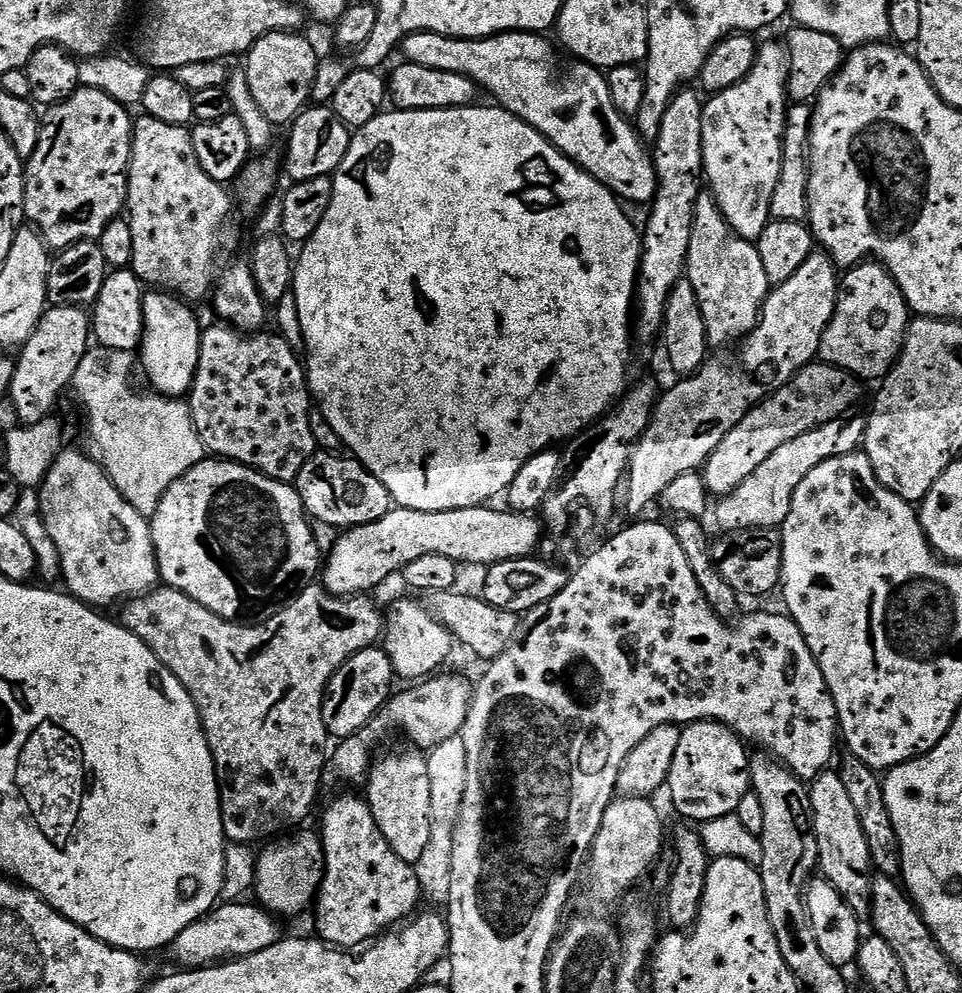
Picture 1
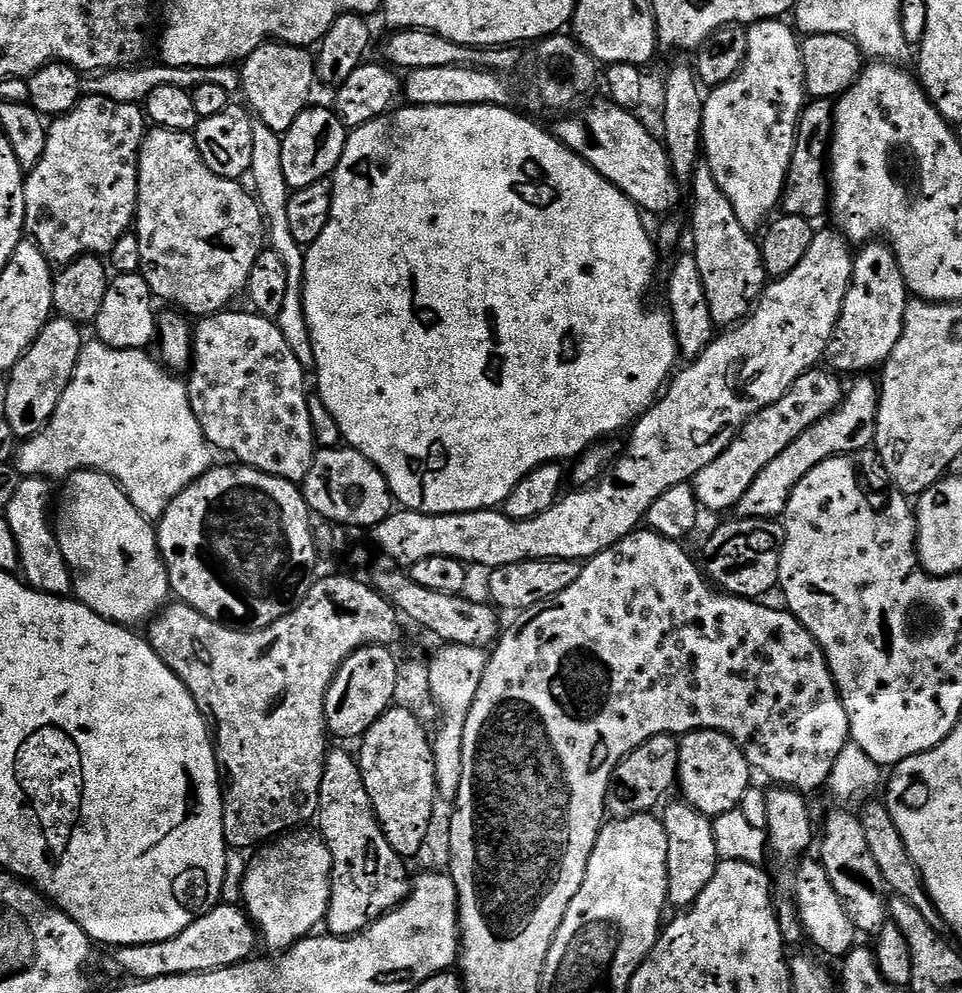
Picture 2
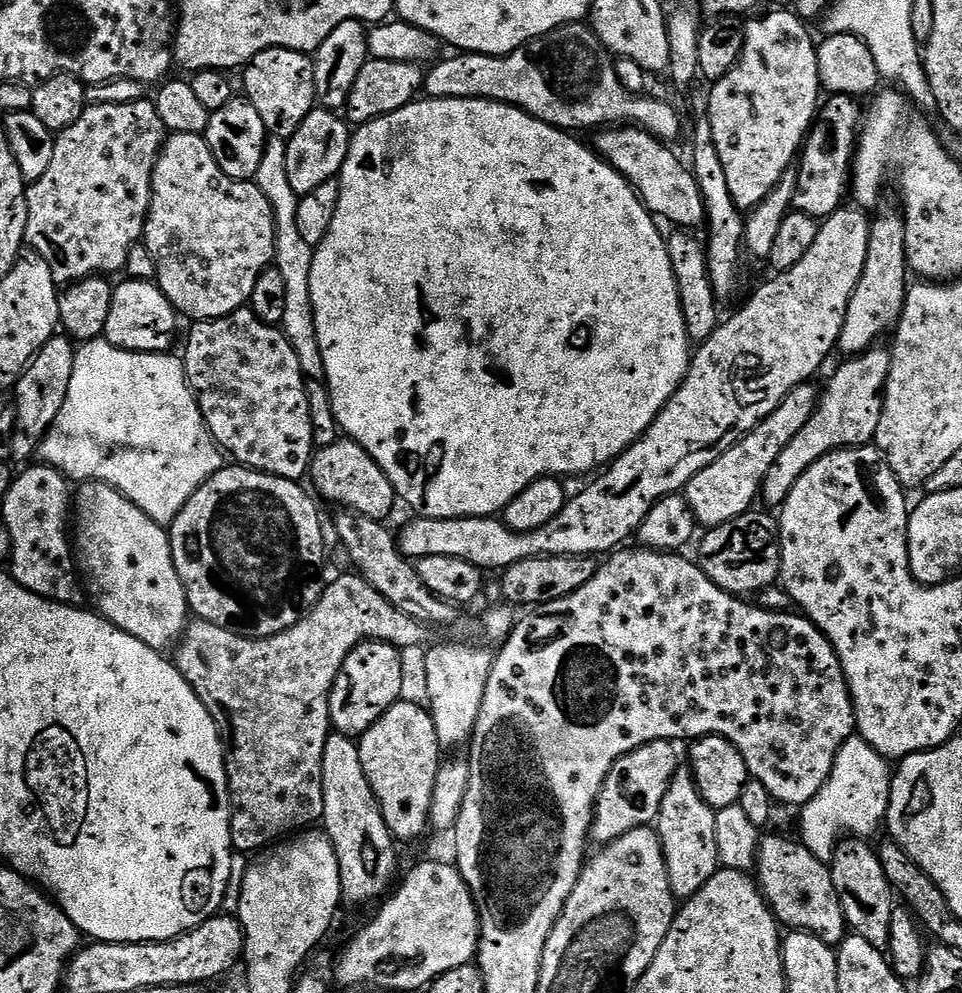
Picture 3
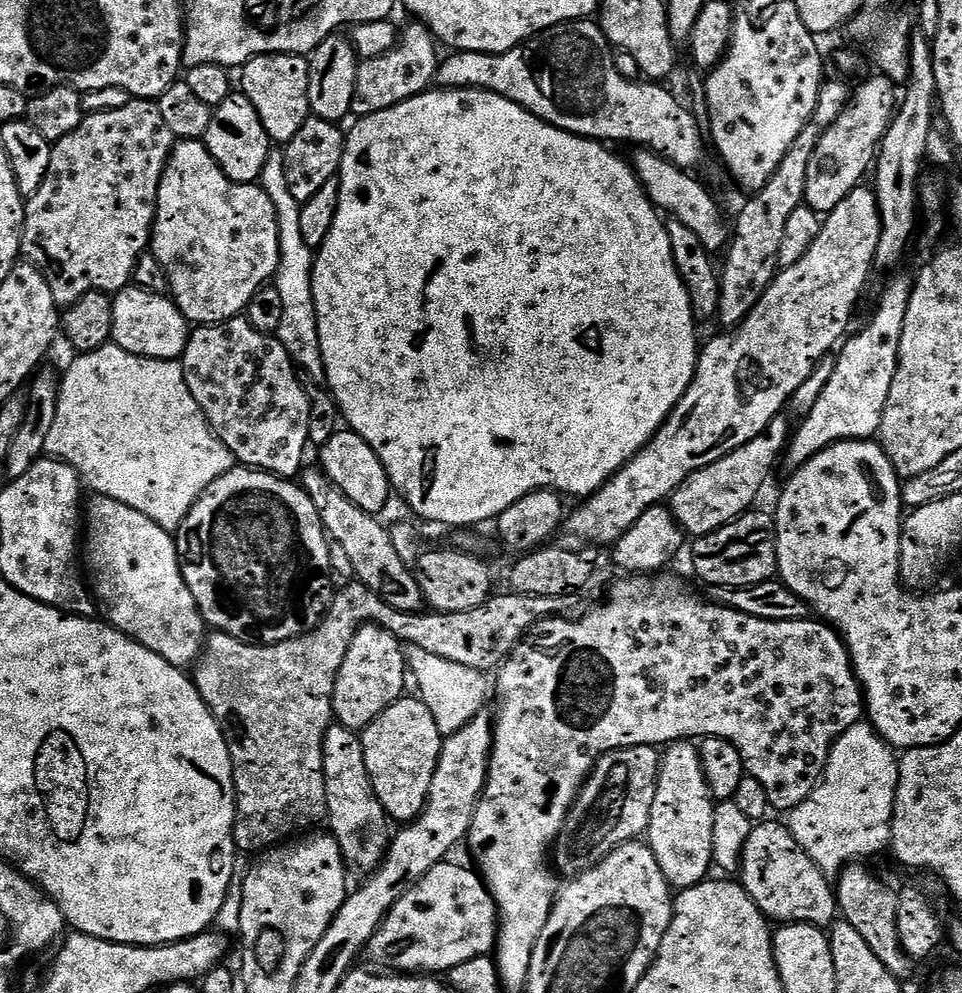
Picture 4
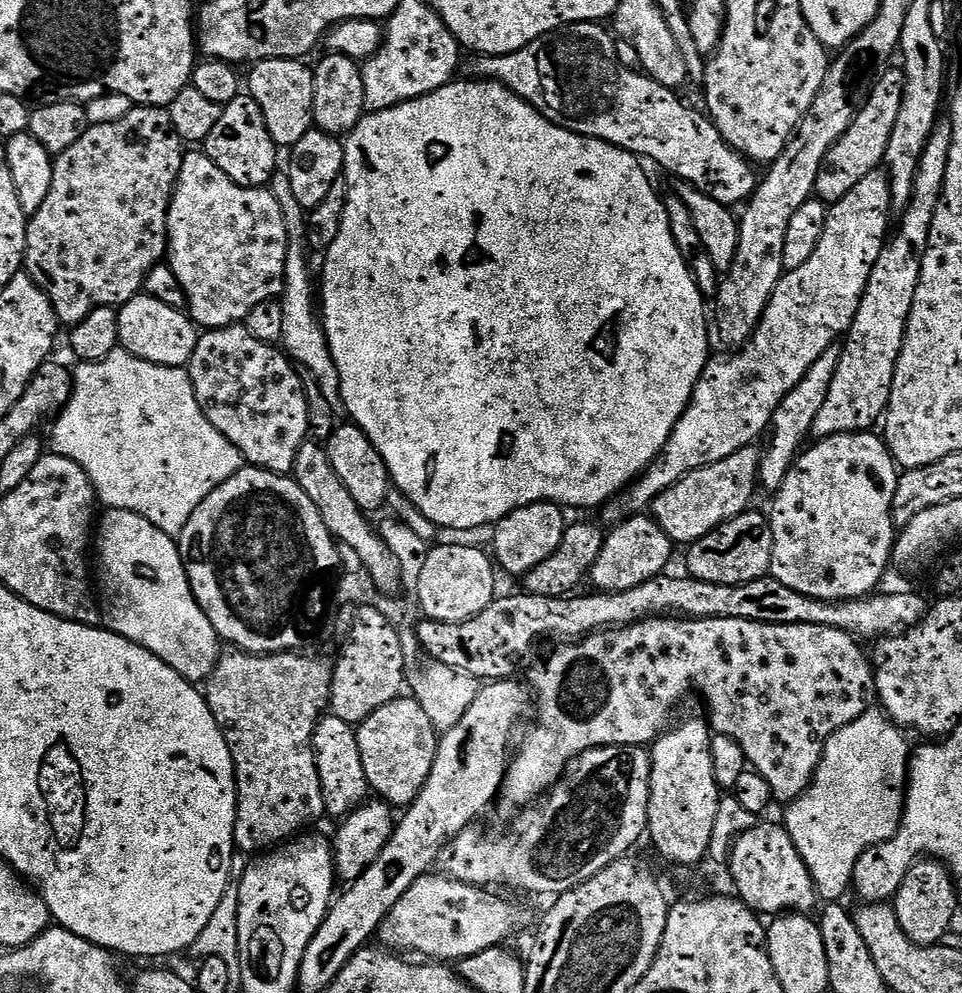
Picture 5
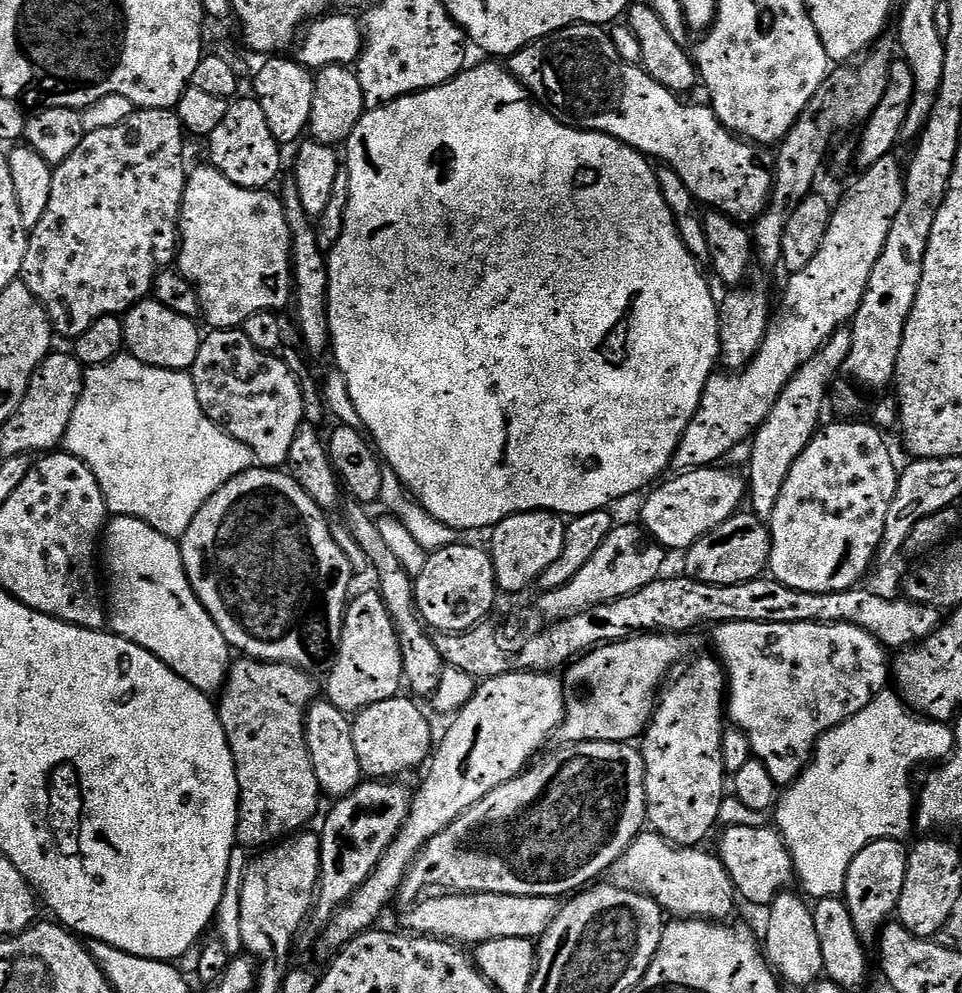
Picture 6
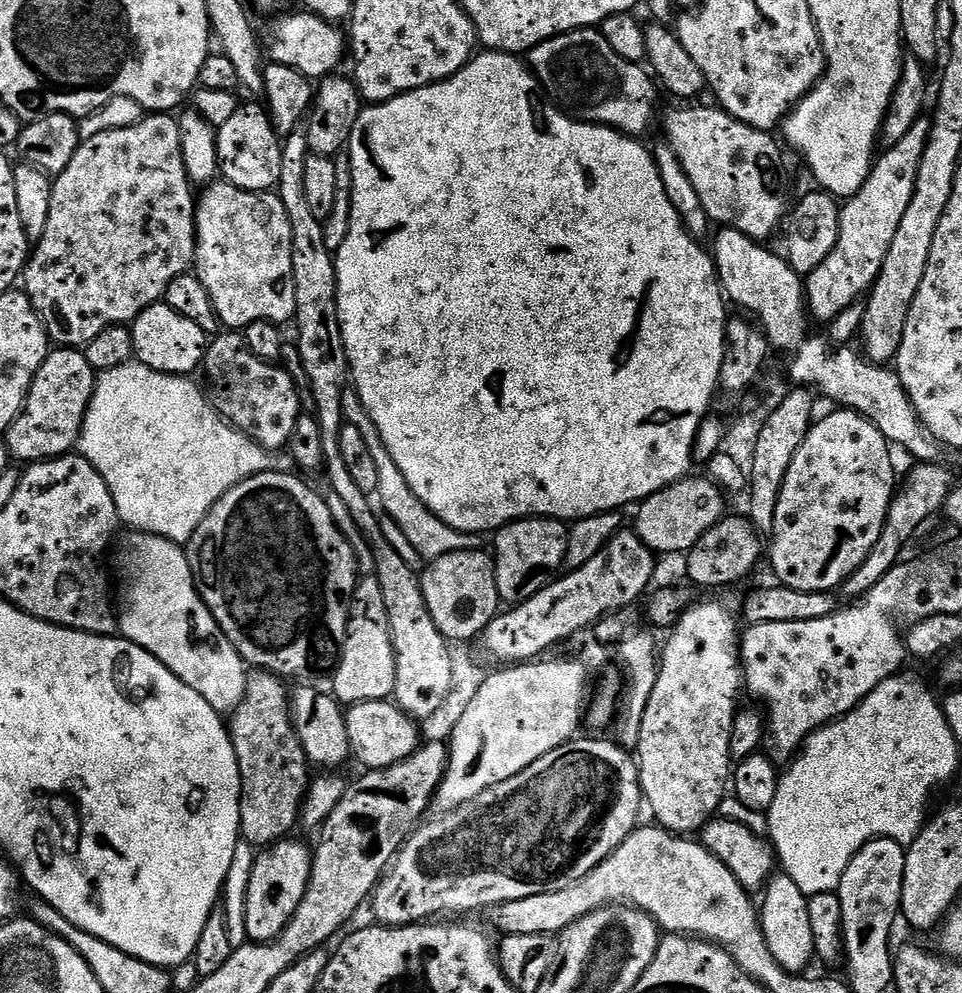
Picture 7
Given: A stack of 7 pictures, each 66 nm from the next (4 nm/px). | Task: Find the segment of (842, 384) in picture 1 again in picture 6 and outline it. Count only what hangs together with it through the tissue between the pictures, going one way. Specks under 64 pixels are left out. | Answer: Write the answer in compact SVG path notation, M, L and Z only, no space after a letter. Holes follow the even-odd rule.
M709 466L681 471L676 474L680 476L674 477L673 480L665 479L663 483L653 487L647 493L647 496L649 495L648 501L645 502L639 519L642 521L643 527L647 528L648 533L651 534L652 539L659 542L664 549L681 548L681 550L687 550L693 548L702 537L708 536L715 528L722 526L722 522L726 522L731 516L737 515L741 511L742 505L740 503L743 500L745 503L746 500L745 477L743 480L738 473L727 472L726 469L720 467L724 466Z

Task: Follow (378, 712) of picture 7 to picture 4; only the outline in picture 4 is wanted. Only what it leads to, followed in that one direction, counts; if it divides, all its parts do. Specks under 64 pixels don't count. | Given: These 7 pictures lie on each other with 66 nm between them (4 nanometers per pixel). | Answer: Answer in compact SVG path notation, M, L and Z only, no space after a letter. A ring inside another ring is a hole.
M404 696L396 700L382 712L361 733L363 753L365 755L367 773L370 774L371 785L374 786L375 796L384 808L385 815L398 821L398 824L411 823L420 816L422 809L427 804L429 788L434 778L434 770L440 761L444 737L438 730L437 722L423 700Z

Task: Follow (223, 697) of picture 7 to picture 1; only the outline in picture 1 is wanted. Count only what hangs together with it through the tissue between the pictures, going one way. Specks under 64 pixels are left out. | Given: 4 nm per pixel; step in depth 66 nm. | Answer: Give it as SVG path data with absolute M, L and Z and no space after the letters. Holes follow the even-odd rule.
M61 451L47 476L43 477L40 494L40 514L44 525L58 546L60 570L67 591L77 600L89 606L116 604L144 596L161 583L156 565L156 551L152 545L152 529L149 521L114 486L101 464L80 452Z

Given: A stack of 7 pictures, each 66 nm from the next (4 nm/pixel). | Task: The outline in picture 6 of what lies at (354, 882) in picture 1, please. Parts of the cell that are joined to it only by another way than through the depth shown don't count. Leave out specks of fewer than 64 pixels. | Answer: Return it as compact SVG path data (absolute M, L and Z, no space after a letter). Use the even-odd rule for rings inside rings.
M317 699L308 710L305 732L321 793L325 797L343 798L349 796L355 788L359 788L364 772L358 762L358 750L354 750L354 734L349 713L338 710L333 704L329 704L327 699Z

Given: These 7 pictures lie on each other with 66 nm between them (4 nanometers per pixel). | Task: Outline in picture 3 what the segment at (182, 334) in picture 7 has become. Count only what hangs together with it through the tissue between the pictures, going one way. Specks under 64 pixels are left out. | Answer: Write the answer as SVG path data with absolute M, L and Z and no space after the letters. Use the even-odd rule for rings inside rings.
M124 278L112 289L110 314L106 318L103 339L127 352L163 352L176 340L178 313L162 290L151 280Z

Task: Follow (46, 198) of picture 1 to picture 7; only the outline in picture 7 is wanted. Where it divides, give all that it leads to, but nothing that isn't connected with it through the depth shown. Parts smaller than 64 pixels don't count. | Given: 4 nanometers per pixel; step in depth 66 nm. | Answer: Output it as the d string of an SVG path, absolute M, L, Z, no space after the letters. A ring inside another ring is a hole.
M148 114L134 126L106 130L102 134L94 134L81 139L74 158L70 158L70 166L62 170L60 176L52 182L50 194L50 218L46 218L46 230L42 230L42 238L35 241L22 273L22 288L27 292L38 318L44 323L48 339L53 345L65 348L83 349L84 345L94 342L102 330L115 324L131 325L133 320L152 304L163 301L166 288L179 276L189 275L196 263L196 209L197 197L192 196L194 185L186 174L186 162L182 158L182 134L180 122L172 114Z

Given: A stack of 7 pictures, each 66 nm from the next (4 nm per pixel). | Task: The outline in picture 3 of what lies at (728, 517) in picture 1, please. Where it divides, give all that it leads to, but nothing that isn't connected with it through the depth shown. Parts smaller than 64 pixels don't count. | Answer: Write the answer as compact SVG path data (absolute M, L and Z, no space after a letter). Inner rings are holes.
M884 346L870 348L860 356L843 361L845 364L829 378L828 385L819 393L816 412L810 422L790 438L790 446L786 446L786 450L778 454L778 462L770 466L764 479L762 500L775 506L783 505L790 490L794 490L794 482L798 482L814 462L842 448L862 448L875 441L878 422L882 422L884 387L891 361L892 353Z

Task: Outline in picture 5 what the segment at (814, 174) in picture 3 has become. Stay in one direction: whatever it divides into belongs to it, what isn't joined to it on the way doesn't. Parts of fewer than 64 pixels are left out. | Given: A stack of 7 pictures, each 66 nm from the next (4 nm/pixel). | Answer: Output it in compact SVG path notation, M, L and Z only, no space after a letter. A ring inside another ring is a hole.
M889 67L876 77L850 130L846 130L846 134L834 142L822 162L822 170L818 170L815 195L825 205L831 206L846 198L846 194L850 194L850 190L854 190L862 178L866 178L866 174L877 171L883 165L886 146L890 146L890 136L894 134L894 124L898 122L903 98L904 74L899 67Z

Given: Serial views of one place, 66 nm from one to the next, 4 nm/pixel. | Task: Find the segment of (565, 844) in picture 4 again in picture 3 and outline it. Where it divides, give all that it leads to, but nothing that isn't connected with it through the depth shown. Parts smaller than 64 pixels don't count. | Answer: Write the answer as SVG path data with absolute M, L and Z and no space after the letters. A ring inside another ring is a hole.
M655 740L614 762L614 766L606 774L600 795L596 798L590 829L593 845L613 844L618 838L622 838L622 834L651 825L655 821L672 775L678 771L676 748L677 745L671 740Z

